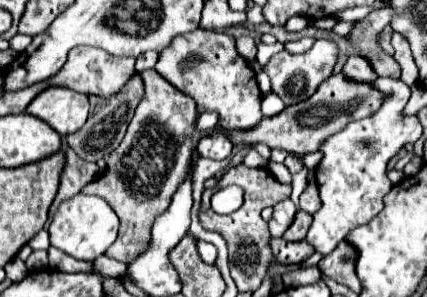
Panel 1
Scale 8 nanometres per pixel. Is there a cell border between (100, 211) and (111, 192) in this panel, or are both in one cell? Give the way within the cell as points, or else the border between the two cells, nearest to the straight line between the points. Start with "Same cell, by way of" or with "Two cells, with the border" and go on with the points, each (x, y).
Two cells, with the border (82, 192), (87, 195), (101, 197), (101, 199), (107, 201), (115, 215), (119, 218), (120, 225), (117, 240), (108, 250)

